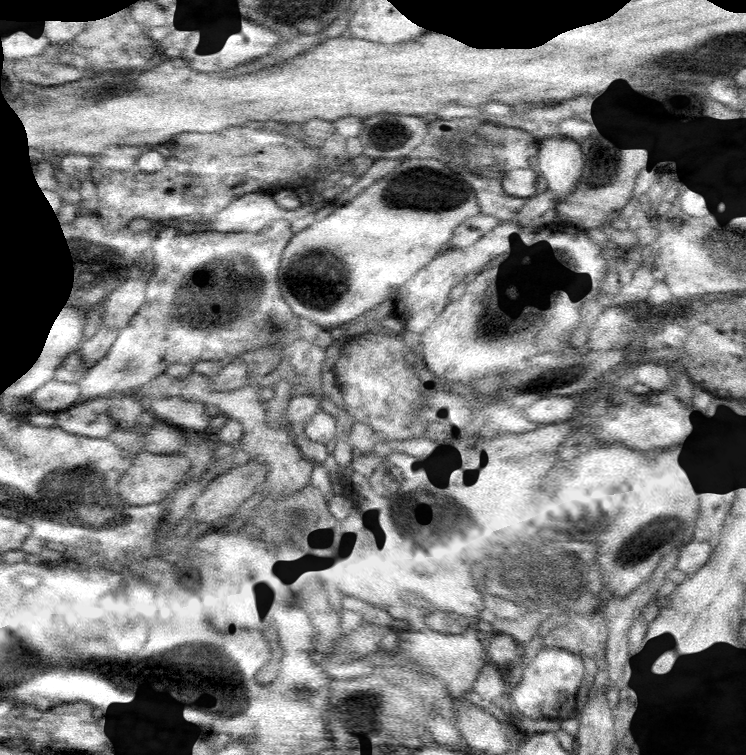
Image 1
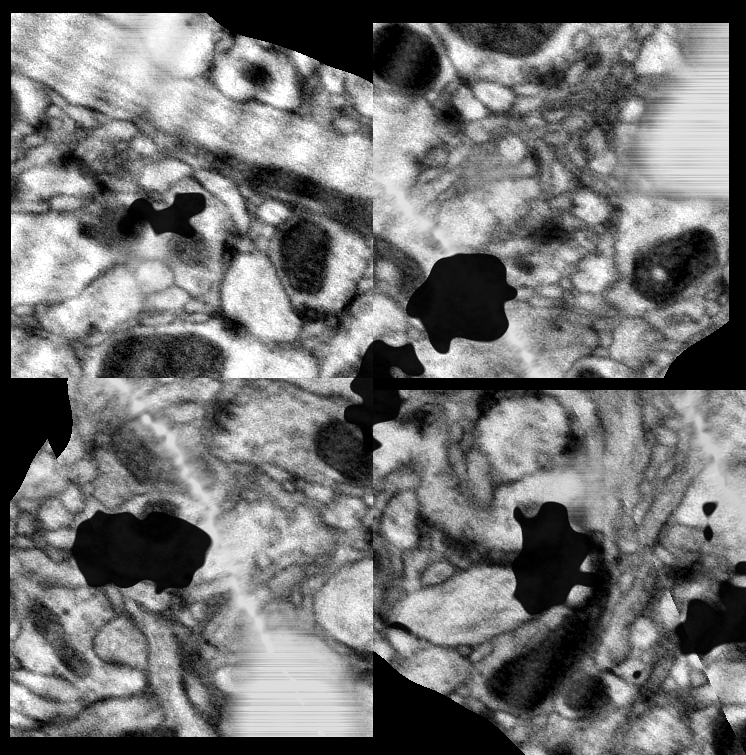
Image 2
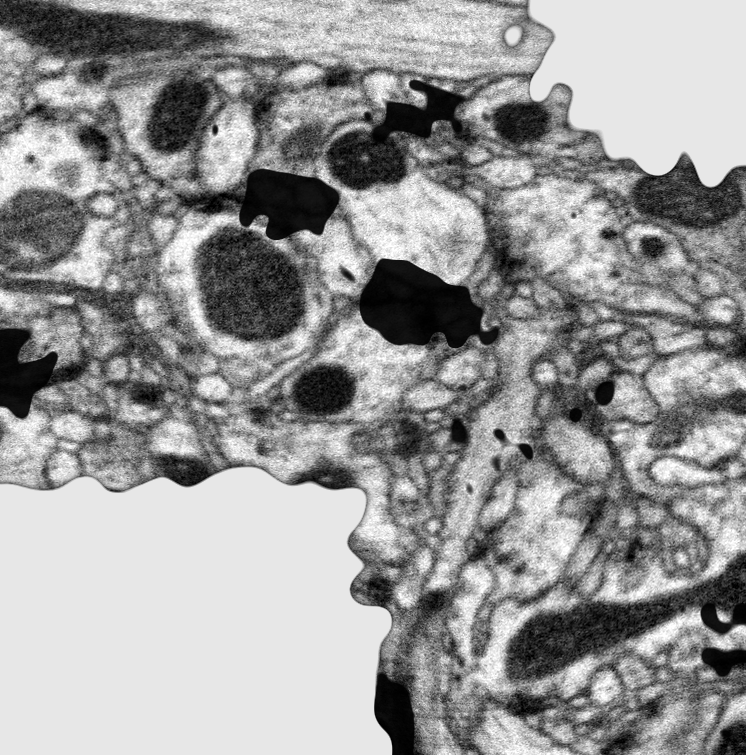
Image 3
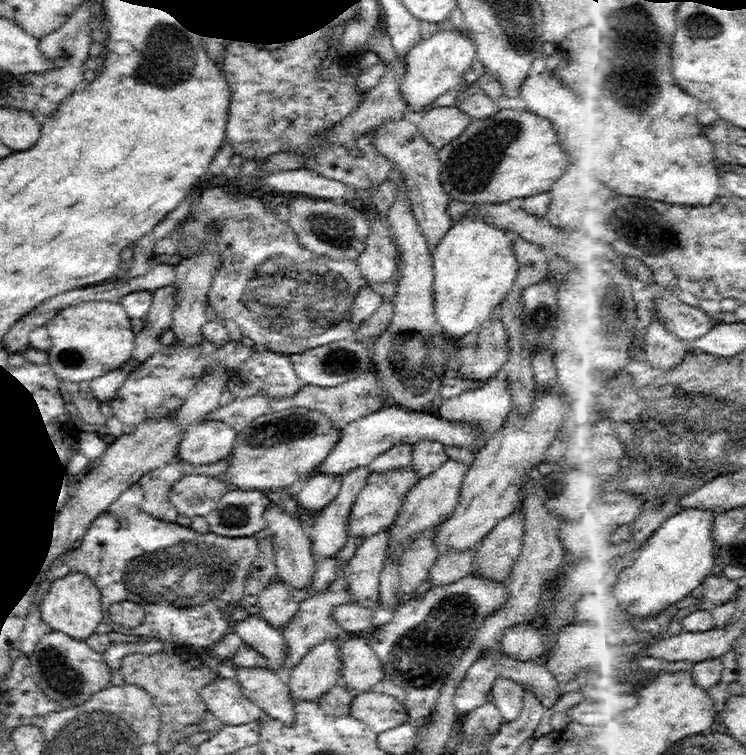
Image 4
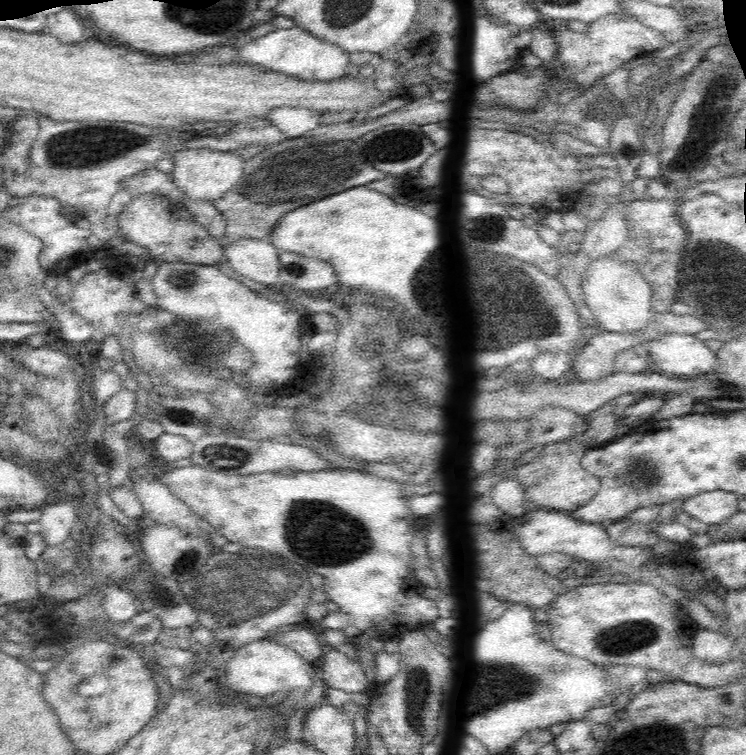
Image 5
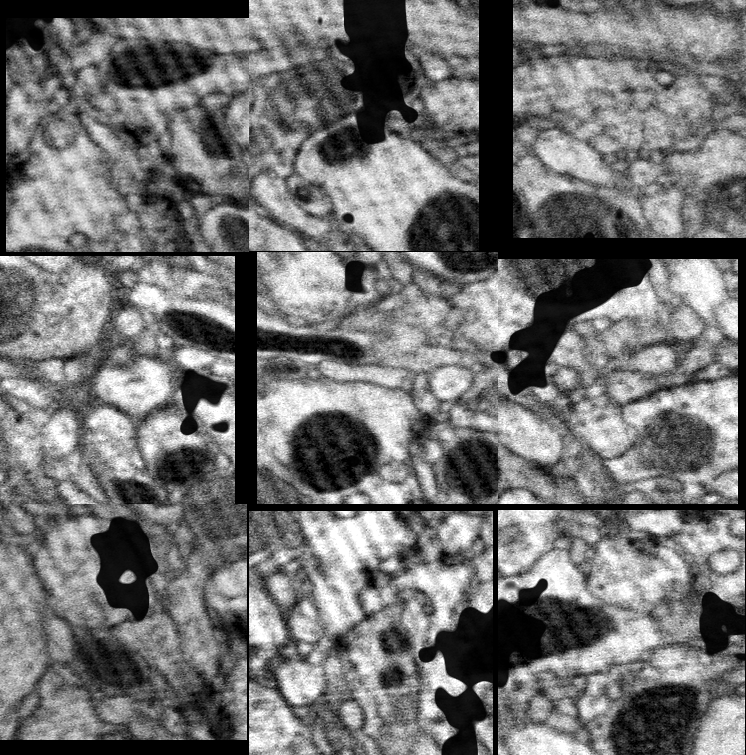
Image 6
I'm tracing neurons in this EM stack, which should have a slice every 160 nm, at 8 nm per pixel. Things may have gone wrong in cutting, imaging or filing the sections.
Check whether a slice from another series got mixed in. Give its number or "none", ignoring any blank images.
4

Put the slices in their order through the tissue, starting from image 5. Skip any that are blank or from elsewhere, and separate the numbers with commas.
5, 6, 1, 3, 2

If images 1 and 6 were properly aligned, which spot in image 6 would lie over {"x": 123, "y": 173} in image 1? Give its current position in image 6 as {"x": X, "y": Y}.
{"x": 679, "y": 107}

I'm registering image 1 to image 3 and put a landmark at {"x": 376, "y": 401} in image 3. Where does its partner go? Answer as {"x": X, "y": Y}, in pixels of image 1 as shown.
{"x": 375, "y": 444}

